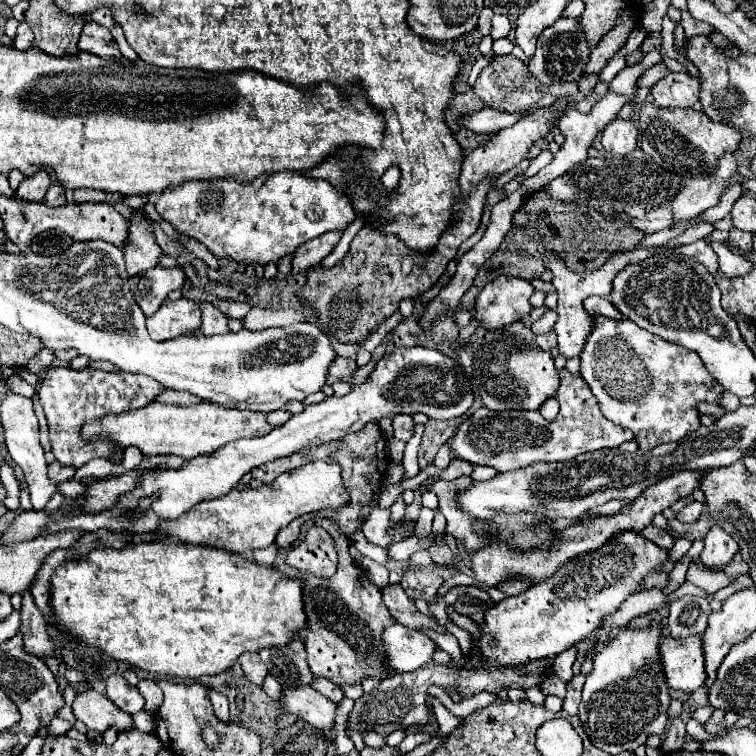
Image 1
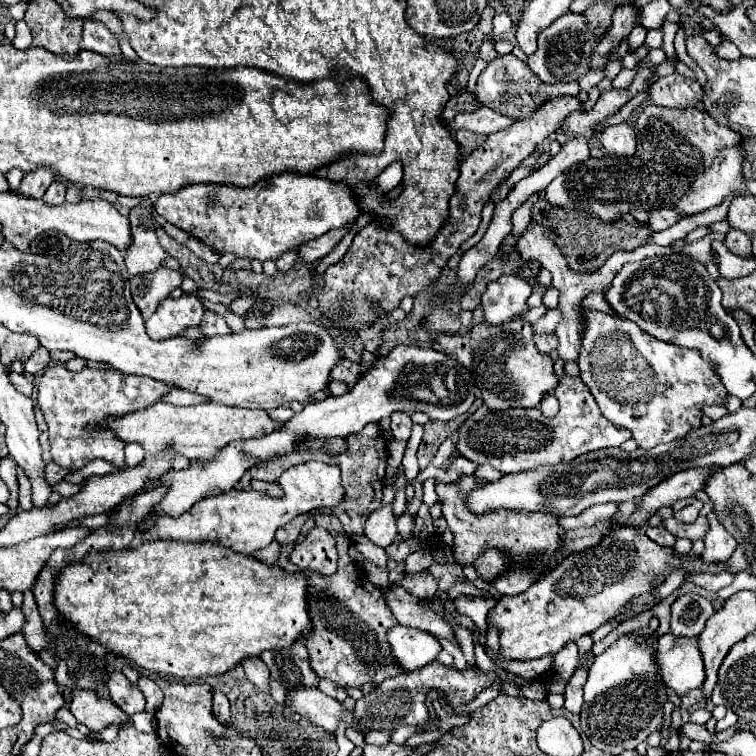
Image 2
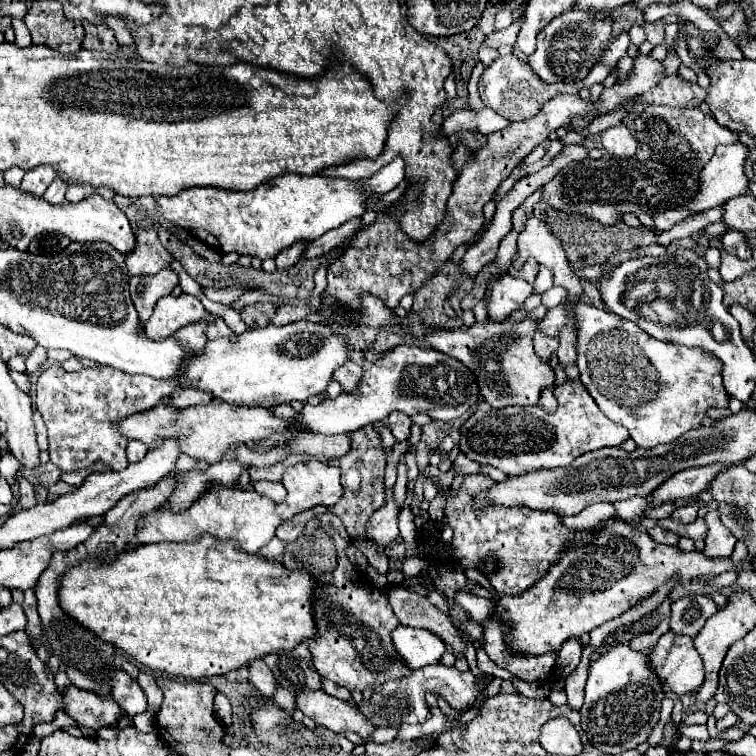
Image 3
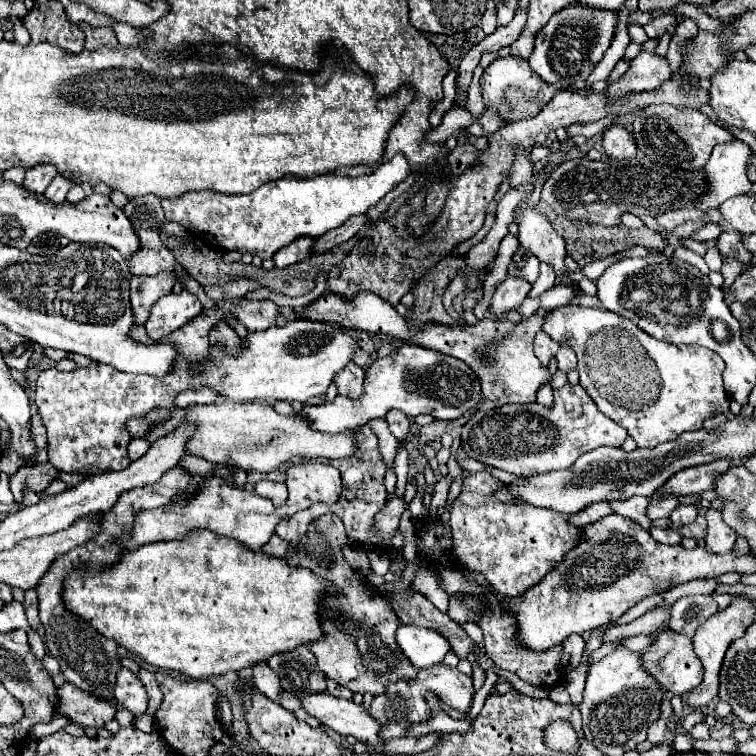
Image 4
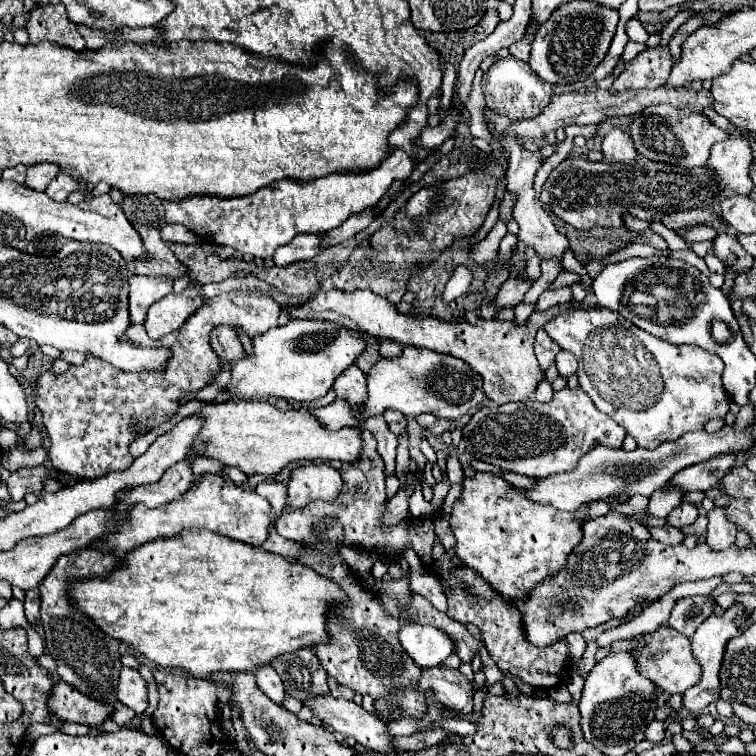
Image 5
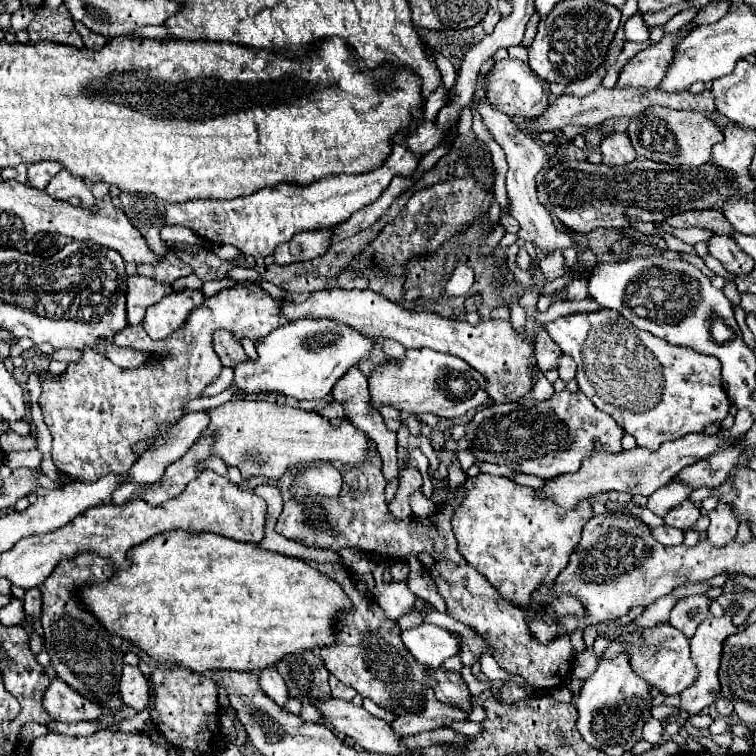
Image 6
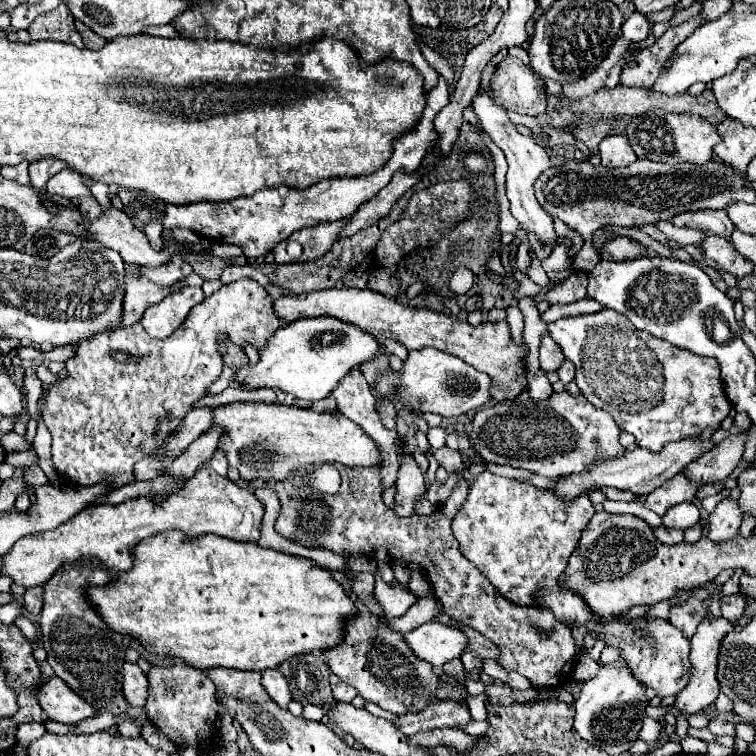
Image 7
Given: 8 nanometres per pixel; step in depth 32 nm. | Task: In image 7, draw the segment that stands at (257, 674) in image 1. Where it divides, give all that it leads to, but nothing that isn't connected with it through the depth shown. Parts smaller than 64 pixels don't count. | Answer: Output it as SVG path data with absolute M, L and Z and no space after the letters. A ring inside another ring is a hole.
M270 668L270 670L264 670L262 672L262 686L264 690L268 692L268 696L280 706L286 710L288 702L292 700L290 692L288 692L288 684L284 680L284 676L280 676L280 672L276 668Z

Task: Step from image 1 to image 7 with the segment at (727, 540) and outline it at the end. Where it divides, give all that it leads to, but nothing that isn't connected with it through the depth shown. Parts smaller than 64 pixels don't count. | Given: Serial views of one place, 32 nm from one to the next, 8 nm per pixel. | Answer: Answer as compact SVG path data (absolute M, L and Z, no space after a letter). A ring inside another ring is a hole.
M724 498L714 512L710 512L710 526L708 526L708 538L716 544L732 540L740 528L742 516L740 508L736 508L736 500Z

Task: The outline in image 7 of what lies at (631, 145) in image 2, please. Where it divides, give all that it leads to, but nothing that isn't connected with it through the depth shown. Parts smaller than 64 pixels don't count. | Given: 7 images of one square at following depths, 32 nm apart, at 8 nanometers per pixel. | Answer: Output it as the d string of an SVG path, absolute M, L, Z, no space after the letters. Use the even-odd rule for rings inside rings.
M626 134L606 136L600 142L600 156L602 156L602 164L606 168L628 166L628 164L632 164L636 160L636 154L634 154L632 146L628 144Z

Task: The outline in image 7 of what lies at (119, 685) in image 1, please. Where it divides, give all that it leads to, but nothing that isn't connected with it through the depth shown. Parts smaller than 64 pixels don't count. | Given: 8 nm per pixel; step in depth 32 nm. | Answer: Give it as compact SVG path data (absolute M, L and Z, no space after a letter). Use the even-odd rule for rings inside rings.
M124 664L124 676L122 676L122 692L130 706L144 708L148 698L148 680L146 674L140 670L138 664Z

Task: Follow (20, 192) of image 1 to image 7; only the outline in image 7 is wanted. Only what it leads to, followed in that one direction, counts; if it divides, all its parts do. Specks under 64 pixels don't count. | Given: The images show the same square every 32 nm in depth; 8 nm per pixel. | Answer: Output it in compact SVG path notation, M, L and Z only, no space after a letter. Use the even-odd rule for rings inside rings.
M40 160L36 164L28 166L28 174L30 174L30 184L38 190L44 190L46 182L58 174L60 170L64 170L64 162L58 160Z

